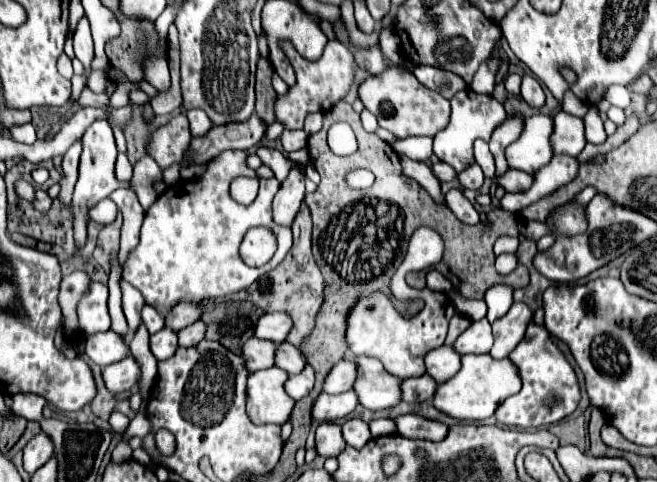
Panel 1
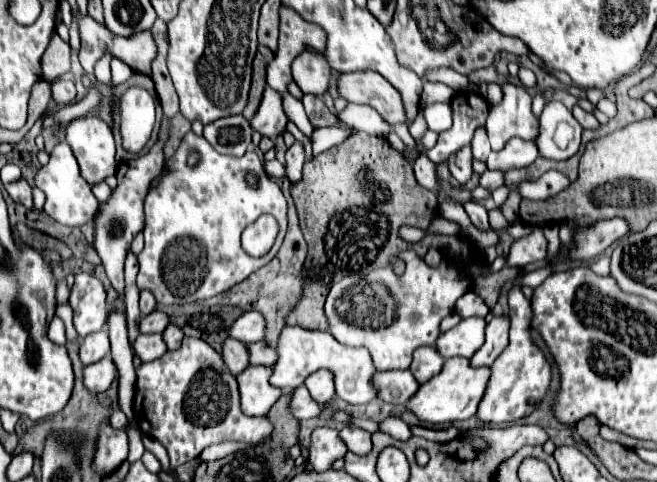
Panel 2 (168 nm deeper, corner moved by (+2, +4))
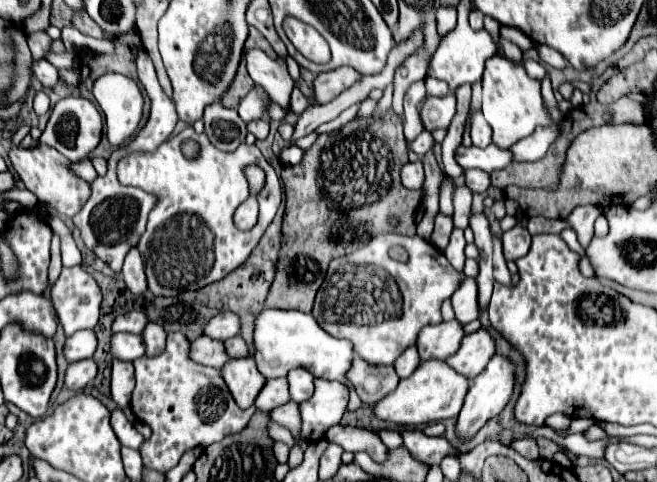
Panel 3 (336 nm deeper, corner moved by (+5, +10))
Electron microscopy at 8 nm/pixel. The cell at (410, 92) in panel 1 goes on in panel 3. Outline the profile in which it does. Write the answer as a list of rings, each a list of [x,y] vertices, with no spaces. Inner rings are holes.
[[[339,67],[327,73],[319,73],[313,89],[315,89],[315,99],[325,105],[329,101],[333,101],[337,95],[341,95],[349,85],[353,85],[353,81],[359,81],[363,75],[357,73],[353,67]]]

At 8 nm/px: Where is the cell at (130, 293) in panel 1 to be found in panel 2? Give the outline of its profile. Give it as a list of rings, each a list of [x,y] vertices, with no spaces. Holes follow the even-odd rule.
[[[164,115],[158,141],[150,147],[150,151],[146,155],[126,159],[118,165],[118,169],[116,169],[118,185],[116,185],[116,189],[112,189],[112,195],[104,203],[100,203],[100,207],[94,215],[94,243],[92,245],[94,245],[96,253],[100,255],[106,275],[118,293],[124,291],[124,261],[130,251],[130,243],[144,229],[144,197],[148,193],[152,179],[158,177],[164,167],[164,145],[168,141],[168,137],[170,137],[170,119]]]

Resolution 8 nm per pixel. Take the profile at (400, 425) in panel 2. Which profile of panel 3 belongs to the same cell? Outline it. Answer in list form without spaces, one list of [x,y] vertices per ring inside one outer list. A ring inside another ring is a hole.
[[[407,429],[401,431],[403,443],[409,449],[409,453],[427,465],[439,465],[445,457],[455,455],[455,447],[445,437],[427,437],[419,429]]]

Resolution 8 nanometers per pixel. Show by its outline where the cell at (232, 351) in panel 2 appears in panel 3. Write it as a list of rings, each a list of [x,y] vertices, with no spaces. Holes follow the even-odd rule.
[[[201,335],[191,343],[191,359],[215,369],[221,369],[231,357],[227,355],[223,341],[213,341],[211,337]]]

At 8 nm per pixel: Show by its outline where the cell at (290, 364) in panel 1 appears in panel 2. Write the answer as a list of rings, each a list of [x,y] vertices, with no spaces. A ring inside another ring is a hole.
[[[264,341],[248,345],[250,365],[272,365],[276,361],[276,353],[272,347],[268,347]]]

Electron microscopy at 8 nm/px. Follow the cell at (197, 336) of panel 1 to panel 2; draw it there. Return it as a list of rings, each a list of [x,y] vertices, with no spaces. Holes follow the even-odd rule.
[[[168,325],[168,327],[164,329],[162,337],[164,337],[164,343],[166,343],[168,351],[172,351],[172,349],[180,347],[180,343],[182,343],[182,339],[184,339],[184,333],[180,331],[180,327],[174,327],[174,325]]]

